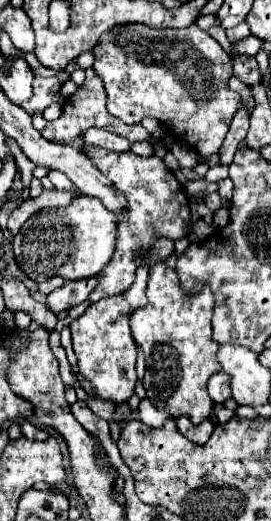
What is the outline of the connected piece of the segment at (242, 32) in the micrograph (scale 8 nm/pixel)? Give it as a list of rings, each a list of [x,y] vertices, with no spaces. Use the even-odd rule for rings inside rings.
[[[242,21],[242,23],[240,23],[238,27],[234,27],[234,29],[226,29],[226,37],[230,39],[230,43],[236,43],[236,41],[248,37],[248,35],[250,35],[250,27],[248,27],[246,21]]]

